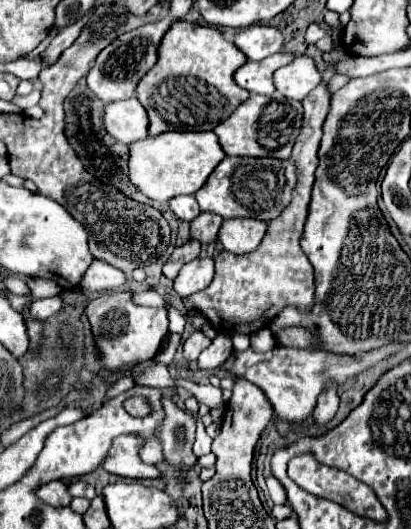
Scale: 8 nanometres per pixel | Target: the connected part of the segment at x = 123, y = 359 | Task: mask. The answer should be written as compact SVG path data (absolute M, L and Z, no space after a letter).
M130 291L118 293L102 293L100 297L92 299L84 309L90 329L94 335L96 349L100 353L102 369L120 369L130 363L152 359L164 339L168 337L168 313L162 307L142 307L132 303Z

